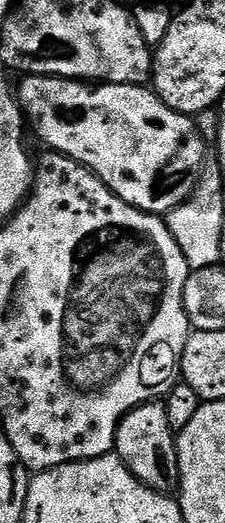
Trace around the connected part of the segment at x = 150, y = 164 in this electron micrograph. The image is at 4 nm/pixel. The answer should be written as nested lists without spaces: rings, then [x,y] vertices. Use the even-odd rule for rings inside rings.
[[[25,76],[22,81],[21,88],[19,84],[16,89],[17,98],[21,102],[28,123],[32,126],[32,129],[34,126],[38,134],[41,135],[42,142],[49,147],[46,149],[52,150],[58,156],[66,156],[75,162],[79,162],[84,168],[90,168],[114,194],[123,198],[123,202],[135,206],[141,212],[149,212],[153,216],[164,217],[166,214],[174,212],[181,204],[188,203],[193,198],[194,193],[197,192],[203,179],[203,173],[206,171],[205,140],[201,137],[202,129],[200,127],[197,129],[193,125],[196,124],[194,117],[184,116],[181,112],[171,110],[171,106],[167,106],[167,102],[160,100],[152,87],[145,84],[103,84],[84,80],[68,80],[62,76]]]

